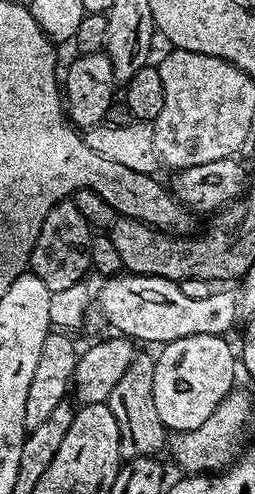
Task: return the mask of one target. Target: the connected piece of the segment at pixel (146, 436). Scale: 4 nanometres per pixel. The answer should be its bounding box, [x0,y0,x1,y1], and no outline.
[108,355,168,461]

